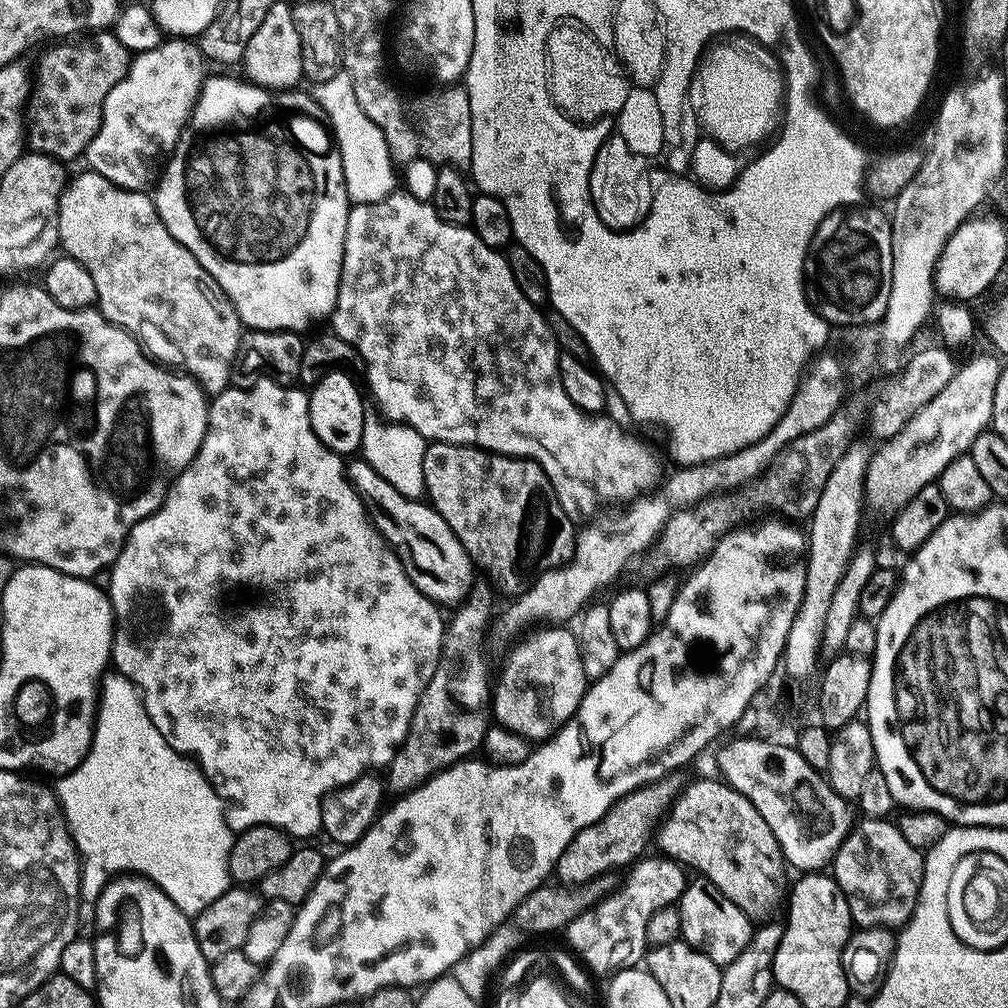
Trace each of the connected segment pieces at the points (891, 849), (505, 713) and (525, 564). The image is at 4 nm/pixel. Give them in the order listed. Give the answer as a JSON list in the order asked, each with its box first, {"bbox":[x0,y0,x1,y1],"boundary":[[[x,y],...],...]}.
[{"bbox":[830,819,926,930],"boundary":[[[861,819],[861,824],[851,829],[840,849],[832,857],[830,875],[838,882],[846,902],[850,906],[853,925],[862,928],[890,928],[899,930],[907,924],[908,919],[914,914],[914,906],[921,903],[920,883],[924,880],[924,864],[926,856],[921,849],[910,846],[906,838],[896,828],[891,819],[870,820]]]},{"bbox":[490,626,590,742],"boundary":[[[568,626],[537,628],[540,629],[526,633],[509,650],[490,712],[499,727],[514,730],[530,741],[543,742],[557,735],[561,726],[576,715],[590,681],[582,670],[582,654],[575,631]]]},{"bbox":[422,442,578,598],"boundary":[[[432,442],[429,443],[424,450],[422,474],[424,475],[424,490],[427,503],[431,504],[434,510],[438,510],[438,514],[442,514],[442,518],[446,518],[446,526],[450,526],[450,530],[454,530],[454,534],[458,534],[458,542],[462,542],[462,546],[466,550],[468,557],[472,559],[473,565],[475,565],[479,571],[481,568],[482,571],[489,572],[489,574],[492,575],[492,577],[490,577],[491,583],[495,585],[501,593],[503,593],[502,591],[509,592],[510,597],[516,598],[521,592],[527,591],[543,572],[549,571],[554,567],[560,567],[563,563],[570,560],[572,552],[575,550],[578,528],[576,524],[572,525],[573,517],[570,513],[566,510],[562,510],[562,506],[550,486],[550,478],[544,473],[542,466],[538,466],[538,462],[524,460],[520,456],[502,456],[498,452],[485,452],[482,448],[474,448],[466,444],[442,444]]]}]

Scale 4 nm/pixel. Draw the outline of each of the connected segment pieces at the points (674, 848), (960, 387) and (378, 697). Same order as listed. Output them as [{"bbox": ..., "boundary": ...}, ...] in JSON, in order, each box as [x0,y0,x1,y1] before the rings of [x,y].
[{"bbox":[654,779,786,918],"boundary":[[[723,779],[716,780],[696,780],[687,785],[681,791],[680,795],[673,800],[671,807],[666,815],[659,821],[658,827],[654,832],[654,844],[657,844],[659,851],[667,856],[670,860],[676,860],[679,864],[687,866],[689,869],[697,868],[699,875],[705,880],[714,882],[714,886],[718,886],[718,890],[722,890],[722,894],[726,894],[726,898],[730,898],[730,902],[734,902],[734,906],[738,906],[750,918],[757,918],[768,908],[768,903],[776,896],[776,891],[784,884],[784,868],[786,869],[786,861],[782,850],[778,846],[778,838],[774,838],[774,830],[770,830],[770,826],[766,826],[766,822],[762,819],[762,814],[758,814],[758,810],[754,810],[754,806],[742,794],[738,794],[738,790],[734,790]]]},{"bbox":[864,354,1002,509],"boundary":[[[996,354],[991,355],[976,356],[973,360],[966,361],[965,364],[963,361],[957,367],[954,378],[946,382],[946,390],[934,394],[934,398],[930,398],[930,402],[926,402],[926,406],[922,406],[922,410],[918,410],[918,414],[914,414],[914,418],[910,418],[910,422],[906,422],[902,430],[898,430],[898,434],[883,441],[879,445],[880,449],[876,453],[874,451],[871,453],[864,483],[869,505],[892,504],[893,509],[901,508],[903,504],[910,502],[910,498],[914,498],[914,494],[918,494],[918,490],[922,490],[922,486],[937,483],[942,470],[946,470],[946,466],[950,466],[954,458],[965,455],[974,440],[991,425],[994,410],[994,386],[998,386],[998,374],[1002,367],[1001,357]]]},{"bbox":[106,380,446,838],"boundary":[[[259,380],[253,388],[230,386],[225,392],[215,393],[208,405],[208,429],[202,438],[202,446],[198,450],[198,454],[194,454],[194,458],[190,462],[190,466],[186,466],[186,470],[178,473],[176,481],[172,484],[172,488],[166,494],[158,511],[142,518],[142,522],[138,522],[132,527],[118,558],[112,563],[110,575],[112,577],[109,578],[108,584],[106,583],[106,591],[112,603],[112,612],[116,615],[116,627],[112,634],[111,663],[114,668],[116,664],[115,671],[119,675],[125,676],[140,692],[140,697],[146,706],[146,714],[150,714],[150,722],[154,722],[154,726],[158,726],[158,734],[162,734],[162,738],[166,738],[168,745],[180,755],[195,761],[200,771],[208,779],[212,789],[220,795],[221,800],[228,803],[224,809],[224,820],[232,827],[233,833],[244,832],[248,828],[263,824],[271,828],[280,828],[292,838],[312,836],[315,832],[319,833],[321,831],[322,806],[328,793],[354,783],[360,776],[387,769],[396,751],[404,745],[404,739],[408,733],[414,710],[420,701],[424,685],[430,682],[430,678],[434,678],[434,670],[440,661],[440,651],[446,627],[445,617],[440,617],[441,609],[436,601],[428,600],[426,594],[422,594],[418,590],[418,586],[414,586],[414,582],[410,582],[410,578],[404,573],[402,562],[388,547],[388,543],[382,539],[380,533],[373,529],[372,522],[368,519],[367,512],[364,511],[364,503],[360,501],[359,494],[354,490],[352,483],[348,481],[345,461],[337,452],[331,452],[320,441],[318,434],[314,434],[314,426],[310,426],[308,392],[300,386],[285,386],[275,384],[273,380]]]}]

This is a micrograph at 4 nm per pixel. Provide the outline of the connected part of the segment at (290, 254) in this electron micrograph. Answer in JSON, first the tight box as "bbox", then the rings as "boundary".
{"bbox":[154,75,350,332],"boundary":[[[212,75],[205,79],[200,88],[200,96],[192,107],[188,125],[182,130],[174,150],[166,161],[166,167],[158,177],[158,183],[154,188],[156,209],[166,230],[170,230],[174,239],[182,242],[182,246],[186,246],[186,250],[190,250],[190,254],[194,254],[194,258],[198,258],[201,266],[215,278],[218,286],[222,286],[245,329],[267,332],[305,330],[304,328],[311,326],[312,320],[327,321],[336,305],[336,285],[338,273],[342,270],[346,222],[350,207],[340,150],[336,147],[329,125],[321,119],[324,113],[322,106],[315,104],[311,95],[295,96],[297,93],[292,90],[273,90],[257,84],[250,86],[247,79],[239,79],[217,80]]]}

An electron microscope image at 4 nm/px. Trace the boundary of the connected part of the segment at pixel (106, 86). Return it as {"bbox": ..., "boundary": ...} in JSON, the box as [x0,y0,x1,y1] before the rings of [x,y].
{"bbox":[23,30,133,162],"boundary":[[[101,30],[81,35],[71,42],[56,42],[40,60],[40,69],[34,72],[34,90],[29,91],[26,111],[23,113],[26,144],[33,153],[40,152],[44,156],[53,156],[61,162],[76,160],[85,155],[88,143],[98,134],[98,126],[102,122],[104,99],[128,72],[132,65],[133,53],[128,51],[122,42],[118,42],[115,31]]]}

